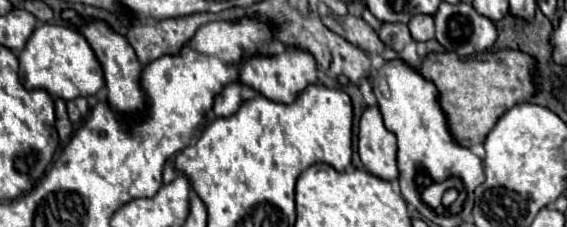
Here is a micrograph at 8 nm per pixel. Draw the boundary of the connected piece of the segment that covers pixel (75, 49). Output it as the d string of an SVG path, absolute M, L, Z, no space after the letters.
M41 23L29 37L25 49L19 55L19 79L27 91L43 89L49 95L65 101L77 97L93 97L105 87L103 69L89 47L87 39L69 27Z

